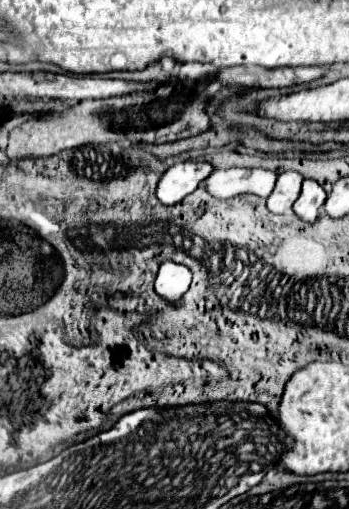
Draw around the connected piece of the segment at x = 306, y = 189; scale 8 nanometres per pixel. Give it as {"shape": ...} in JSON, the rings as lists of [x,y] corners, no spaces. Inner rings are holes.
{"shape":[[[303,180],[303,188],[299,198],[293,204],[293,212],[305,222],[313,224],[319,220],[319,210],[325,204],[327,194],[315,180]]]}

